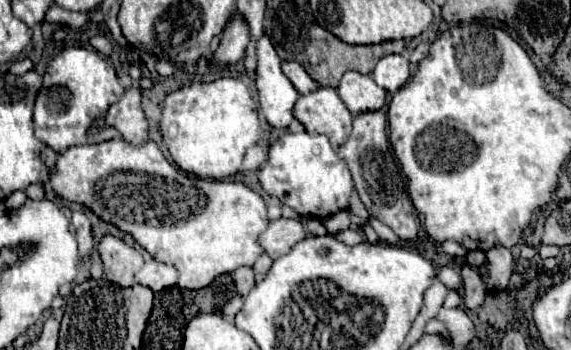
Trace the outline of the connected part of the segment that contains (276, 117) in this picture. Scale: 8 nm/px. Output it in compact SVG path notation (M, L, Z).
M265 35L257 41L255 83L259 91L259 105L267 123L275 129L287 129L295 119L293 105L301 95L281 71L281 59Z

